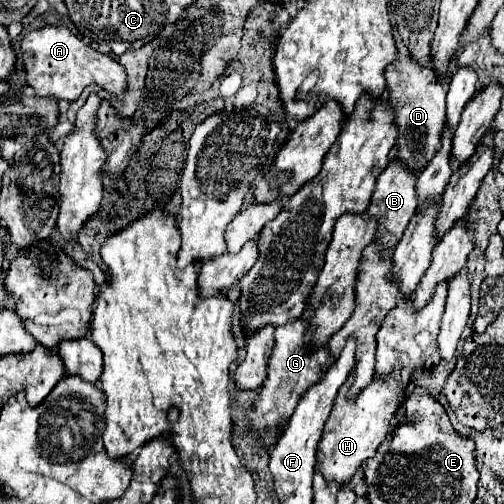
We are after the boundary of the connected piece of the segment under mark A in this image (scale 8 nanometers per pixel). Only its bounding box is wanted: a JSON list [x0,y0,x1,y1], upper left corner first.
[20,26,126,102]

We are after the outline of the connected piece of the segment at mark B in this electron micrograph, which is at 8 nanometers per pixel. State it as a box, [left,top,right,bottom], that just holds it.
[368,160,418,246]

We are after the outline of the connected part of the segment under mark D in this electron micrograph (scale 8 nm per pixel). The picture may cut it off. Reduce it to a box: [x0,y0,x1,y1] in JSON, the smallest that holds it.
[386,54,446,172]

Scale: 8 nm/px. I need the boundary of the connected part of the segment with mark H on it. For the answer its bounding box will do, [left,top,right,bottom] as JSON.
[318,368,406,484]

